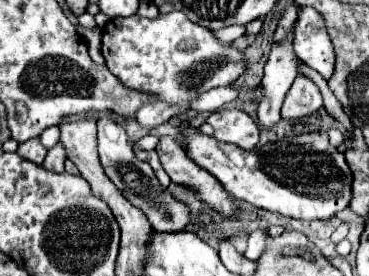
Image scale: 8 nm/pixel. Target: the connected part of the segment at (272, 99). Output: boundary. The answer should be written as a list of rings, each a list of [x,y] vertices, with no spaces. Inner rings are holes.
[[[295,25],[289,29],[283,41],[271,47],[269,61],[265,65],[265,77],[261,81],[263,101],[259,103],[259,111],[257,111],[263,127],[271,127],[281,119],[279,111],[283,105],[283,97],[287,95],[291,81],[299,73],[297,69],[299,59],[295,57],[295,51],[293,51],[293,31],[295,31]]]

